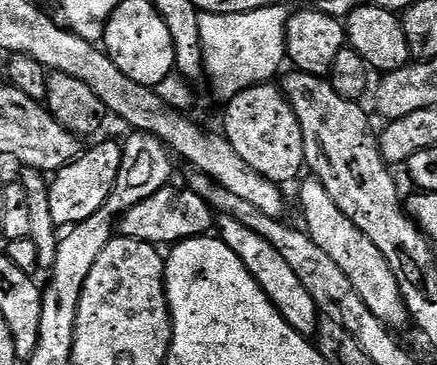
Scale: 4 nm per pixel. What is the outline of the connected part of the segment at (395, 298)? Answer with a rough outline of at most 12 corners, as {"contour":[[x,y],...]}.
{"contour":[[319,178],[297,197],[303,228],[351,279],[375,319],[411,321],[383,251],[351,223]]}

